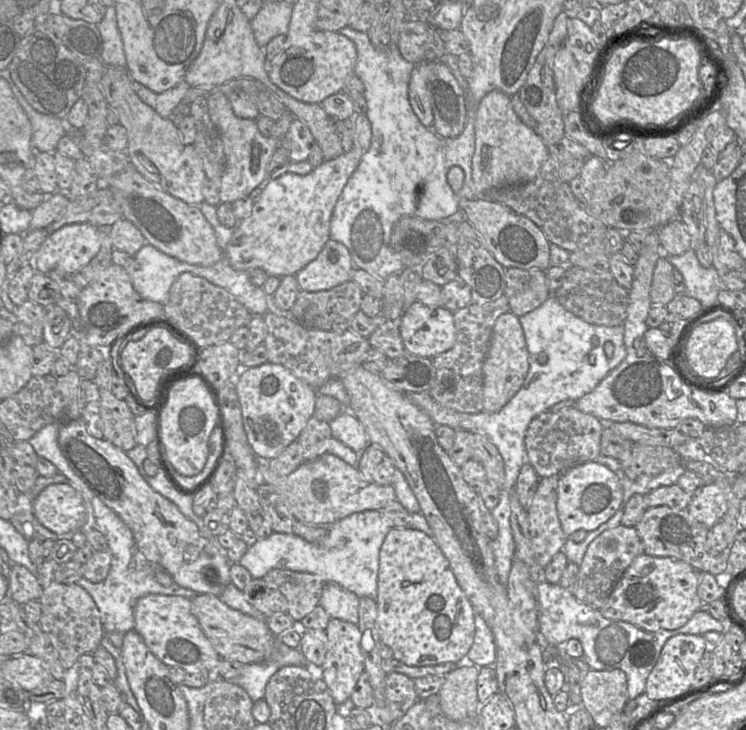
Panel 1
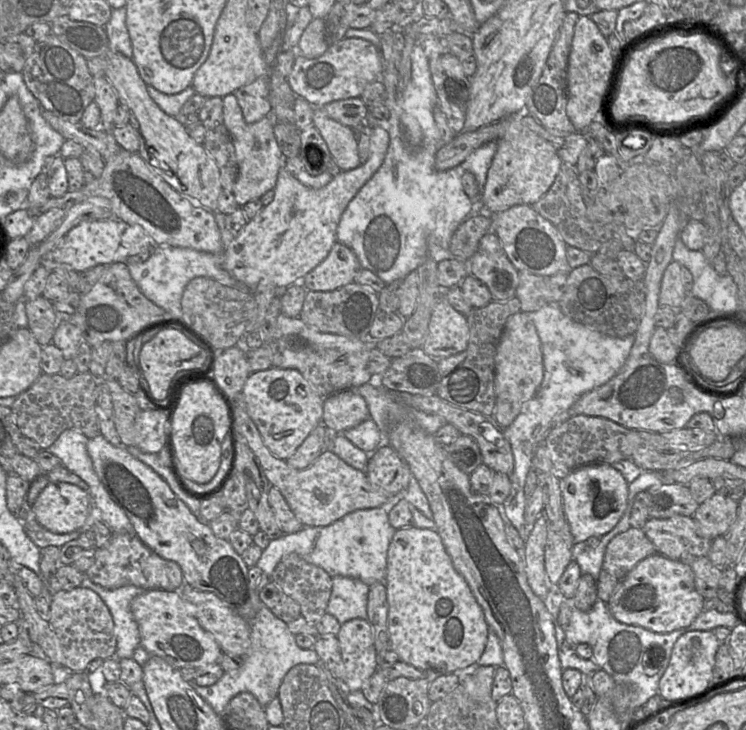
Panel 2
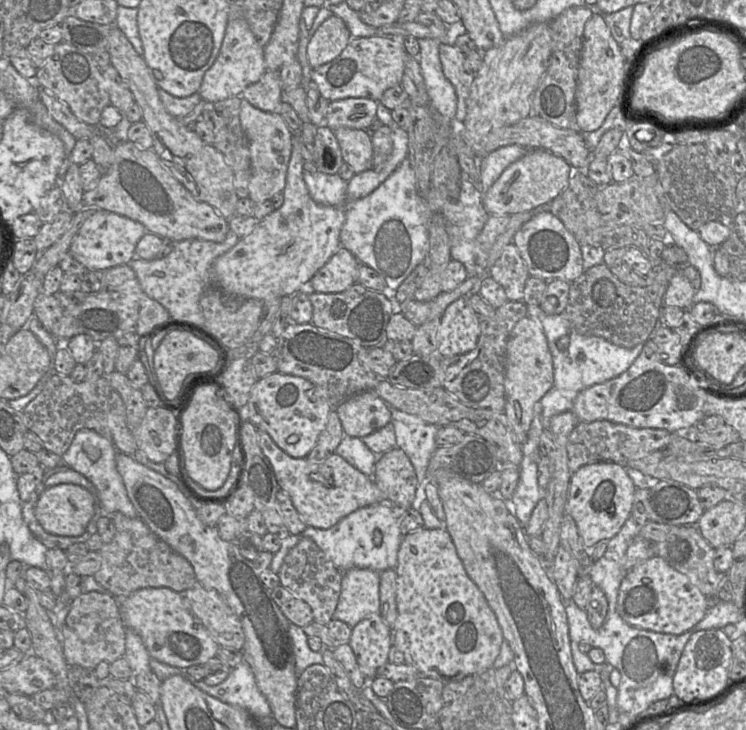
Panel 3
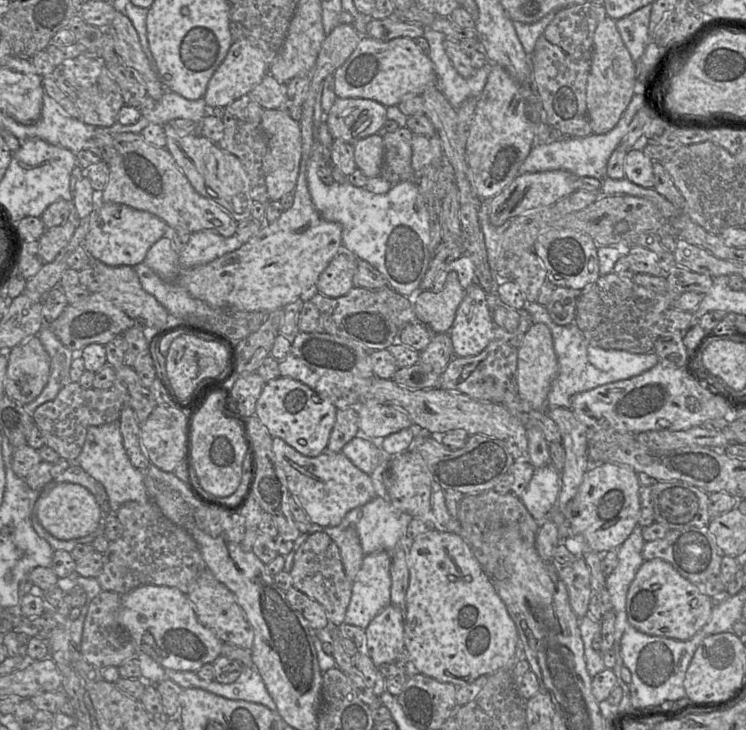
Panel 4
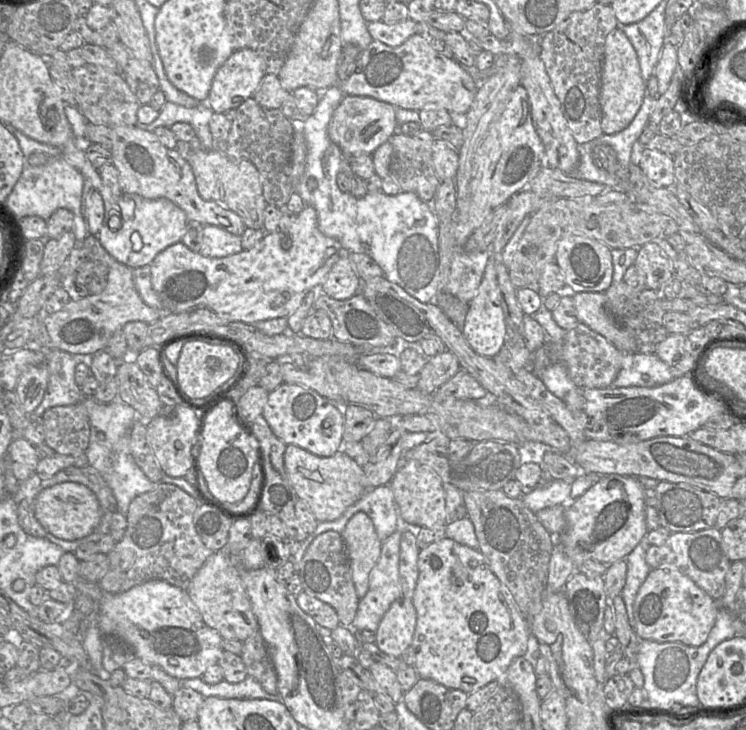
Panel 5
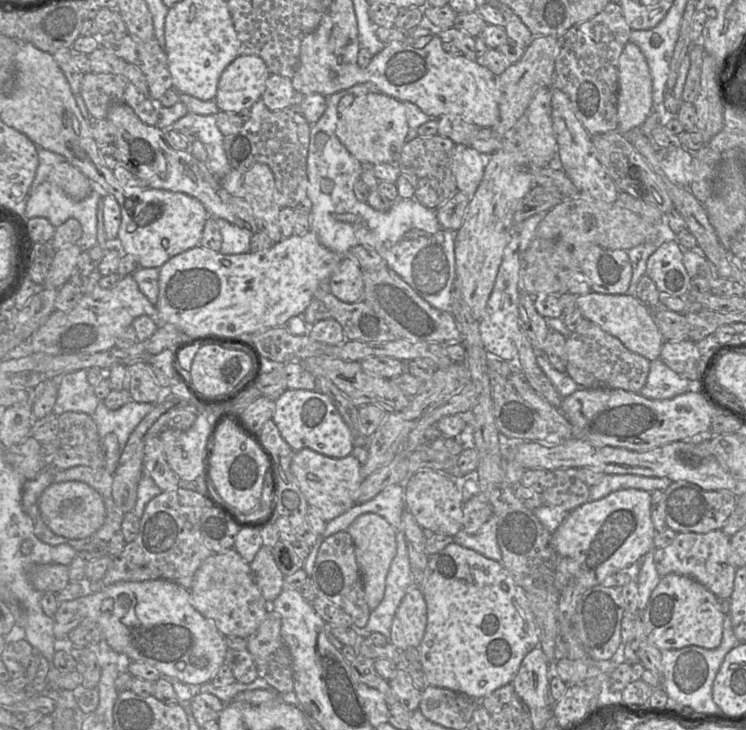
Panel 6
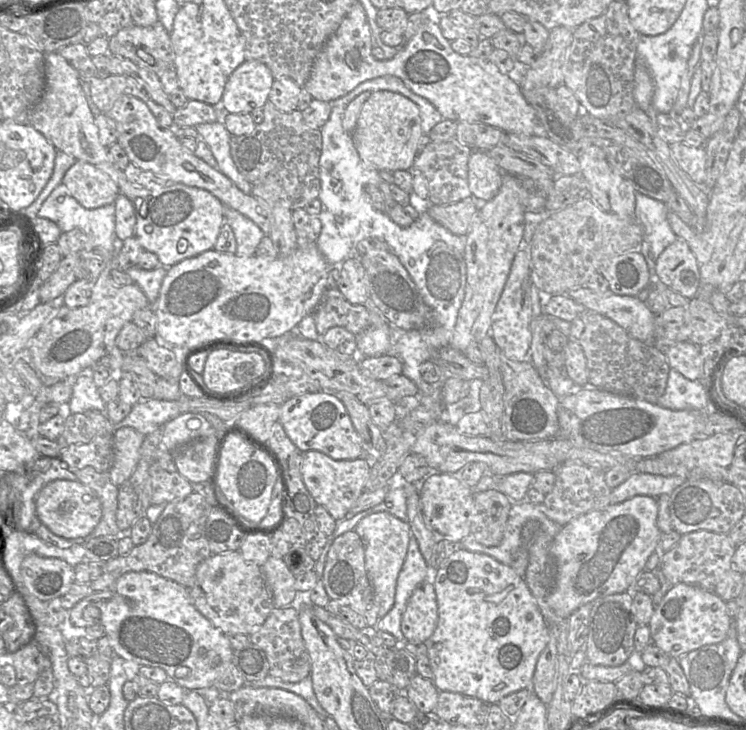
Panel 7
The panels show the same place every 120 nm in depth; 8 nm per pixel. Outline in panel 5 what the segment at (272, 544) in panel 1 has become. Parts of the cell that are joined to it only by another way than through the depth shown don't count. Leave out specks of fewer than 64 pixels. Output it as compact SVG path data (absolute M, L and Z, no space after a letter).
M390 484L366 489L362 496L349 506L340 517L331 521L318 522L314 532L300 542L299 550L289 559L295 570L299 571L299 562L317 535L328 530L342 533L349 519L357 512L365 512L371 518L381 540L398 530L397 506Z

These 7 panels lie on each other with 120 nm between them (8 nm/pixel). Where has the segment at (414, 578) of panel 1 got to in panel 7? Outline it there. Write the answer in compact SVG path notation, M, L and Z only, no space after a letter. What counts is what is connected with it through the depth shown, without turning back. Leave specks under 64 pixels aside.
M460 549L437 568L433 586L438 622L425 644L437 689L477 698L487 704L497 704L510 693L531 689L536 663L550 640L550 632L524 579L493 557Z

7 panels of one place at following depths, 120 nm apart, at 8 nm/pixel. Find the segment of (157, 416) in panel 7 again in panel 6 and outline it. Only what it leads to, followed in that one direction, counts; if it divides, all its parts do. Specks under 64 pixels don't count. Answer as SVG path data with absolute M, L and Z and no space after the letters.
M102 401L91 415L102 440L107 434L117 436L120 450L140 421L152 410L154 404L129 401L117 410L109 410Z

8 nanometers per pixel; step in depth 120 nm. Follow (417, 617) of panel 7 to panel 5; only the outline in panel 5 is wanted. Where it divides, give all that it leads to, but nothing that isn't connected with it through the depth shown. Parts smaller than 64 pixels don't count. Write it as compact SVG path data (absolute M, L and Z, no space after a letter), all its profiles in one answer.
M399 597L382 617L375 633L375 644L384 653L400 657L410 647L417 622L412 598Z

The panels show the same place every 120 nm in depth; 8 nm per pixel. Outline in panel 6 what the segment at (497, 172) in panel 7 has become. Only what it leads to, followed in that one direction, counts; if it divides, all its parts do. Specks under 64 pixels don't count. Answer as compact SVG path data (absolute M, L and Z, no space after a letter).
M455 144L451 171L459 191L468 196L476 192L484 175L487 156L474 148Z

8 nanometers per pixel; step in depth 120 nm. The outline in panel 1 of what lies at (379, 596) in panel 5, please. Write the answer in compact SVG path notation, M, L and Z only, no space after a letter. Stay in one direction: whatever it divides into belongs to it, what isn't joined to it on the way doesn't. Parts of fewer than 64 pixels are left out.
M325 583L319 601L330 619L340 619L349 623L358 623L360 598L353 592L335 583Z

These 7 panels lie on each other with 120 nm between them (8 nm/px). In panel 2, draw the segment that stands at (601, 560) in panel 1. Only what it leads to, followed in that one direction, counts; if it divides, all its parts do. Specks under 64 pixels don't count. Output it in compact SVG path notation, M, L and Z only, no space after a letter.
M631 527L608 543L601 572L596 579L599 600L608 603L626 575L642 560L657 554L644 531Z

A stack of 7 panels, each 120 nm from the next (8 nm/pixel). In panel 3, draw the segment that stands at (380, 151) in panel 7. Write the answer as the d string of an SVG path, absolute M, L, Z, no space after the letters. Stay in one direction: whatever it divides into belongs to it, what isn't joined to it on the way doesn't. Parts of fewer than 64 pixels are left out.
M369 98L330 101L323 124L332 130L339 127L369 130L376 120L378 104Z

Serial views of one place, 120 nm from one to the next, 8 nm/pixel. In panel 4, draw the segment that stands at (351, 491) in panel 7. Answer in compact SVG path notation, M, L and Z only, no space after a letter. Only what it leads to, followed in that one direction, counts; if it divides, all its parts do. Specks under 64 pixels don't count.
M276 437L272 440L272 451L277 466L285 474L290 494L298 501L312 524L335 527L349 511L376 497L370 476L358 469L341 452L325 450L318 456L308 457Z

